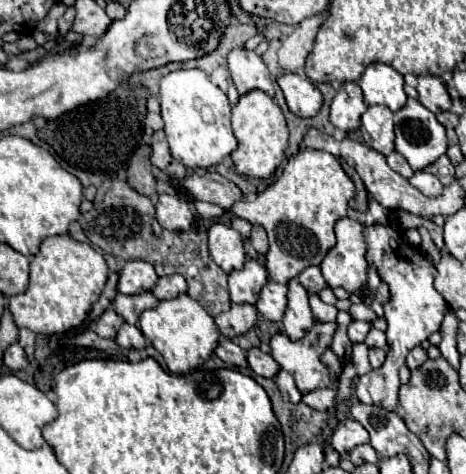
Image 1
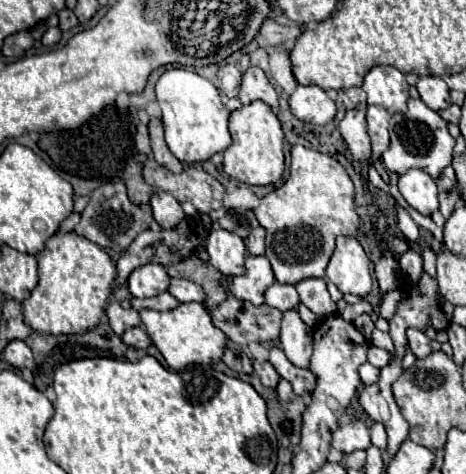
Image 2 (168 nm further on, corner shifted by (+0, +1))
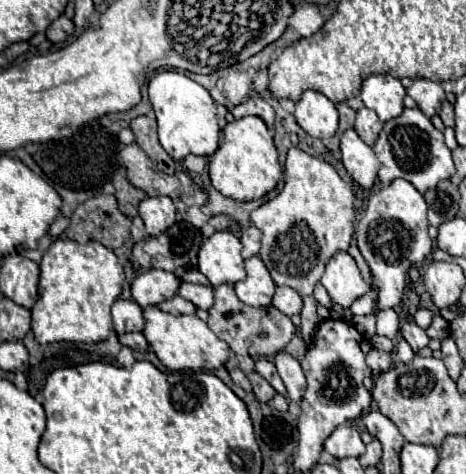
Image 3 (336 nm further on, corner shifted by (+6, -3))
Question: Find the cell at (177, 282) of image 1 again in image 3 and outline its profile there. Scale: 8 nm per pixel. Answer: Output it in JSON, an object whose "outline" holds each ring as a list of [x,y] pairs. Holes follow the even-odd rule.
{"outline":[[[180,283],[180,289],[178,289],[178,295],[184,297],[186,301],[194,303],[196,307],[200,309],[210,309],[212,307],[212,287],[206,287],[206,285],[194,285],[194,283]]]}

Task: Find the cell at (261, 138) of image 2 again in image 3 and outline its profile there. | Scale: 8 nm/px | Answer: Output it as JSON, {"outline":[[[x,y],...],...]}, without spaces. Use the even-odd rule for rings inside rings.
{"outline":[[[254,115],[226,123],[226,127],[222,129],[222,143],[218,151],[210,155],[208,173],[210,173],[212,185],[222,195],[232,197],[236,201],[252,201],[270,193],[278,185],[282,177],[282,169],[280,169],[278,153],[266,123]]]}

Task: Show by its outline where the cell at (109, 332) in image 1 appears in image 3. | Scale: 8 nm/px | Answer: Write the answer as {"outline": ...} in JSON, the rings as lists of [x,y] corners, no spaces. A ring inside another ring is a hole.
{"outline":[[[118,299],[112,305],[112,327],[118,335],[126,331],[142,331],[144,329],[144,317],[142,317],[142,307],[136,305],[134,301],[124,301]]]}

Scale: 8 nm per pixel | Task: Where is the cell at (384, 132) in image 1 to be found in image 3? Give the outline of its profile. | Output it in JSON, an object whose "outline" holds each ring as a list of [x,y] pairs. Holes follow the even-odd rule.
{"outline":[[[362,107],[358,113],[356,113],[356,123],[354,123],[354,129],[356,133],[360,135],[360,139],[366,143],[366,145],[374,145],[380,131],[382,131],[382,121],[378,119],[378,115],[366,107]]]}

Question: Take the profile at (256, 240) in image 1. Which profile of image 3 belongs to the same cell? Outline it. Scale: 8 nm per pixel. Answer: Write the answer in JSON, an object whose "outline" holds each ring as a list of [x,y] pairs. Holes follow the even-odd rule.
{"outline":[[[254,225],[246,227],[246,229],[240,233],[240,241],[242,241],[242,257],[244,257],[244,259],[258,255],[258,251],[260,251],[260,237],[262,237],[262,233],[260,233]]]}

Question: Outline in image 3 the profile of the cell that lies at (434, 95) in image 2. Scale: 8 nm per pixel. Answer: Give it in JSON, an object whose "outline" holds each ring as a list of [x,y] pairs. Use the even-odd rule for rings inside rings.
{"outline":[[[416,79],[412,87],[408,87],[408,95],[418,103],[422,113],[426,117],[432,117],[440,111],[442,103],[446,101],[446,93],[440,83],[434,83],[430,79]]]}

